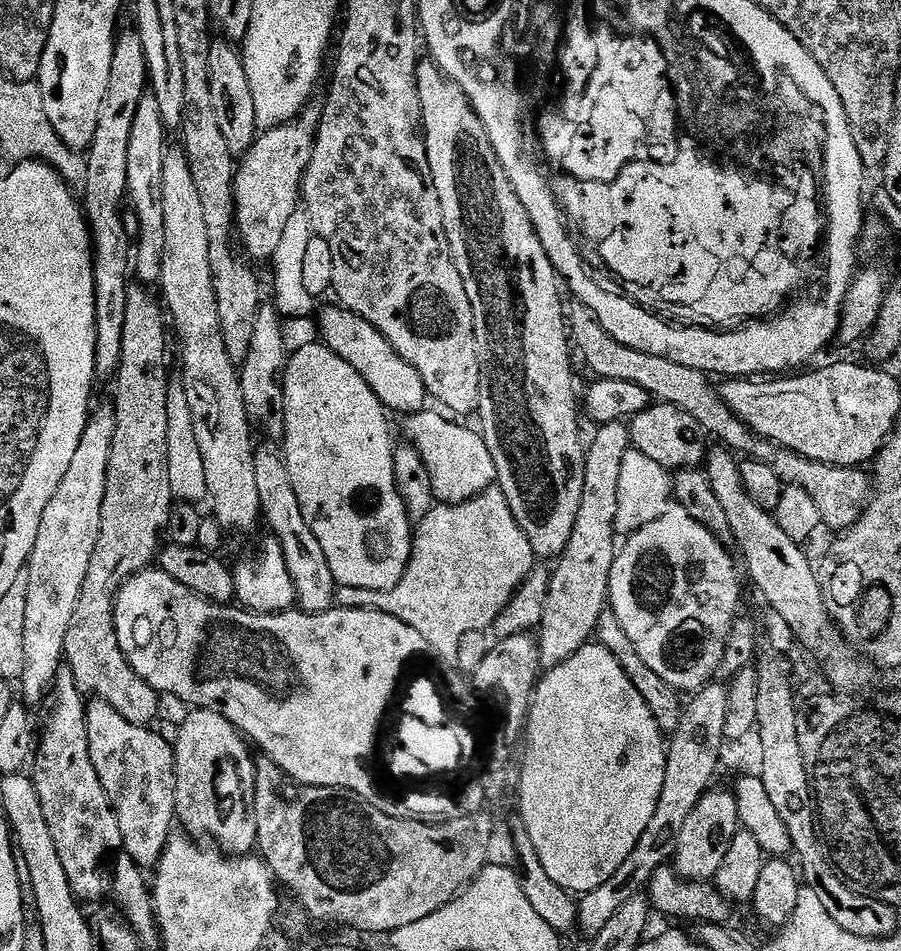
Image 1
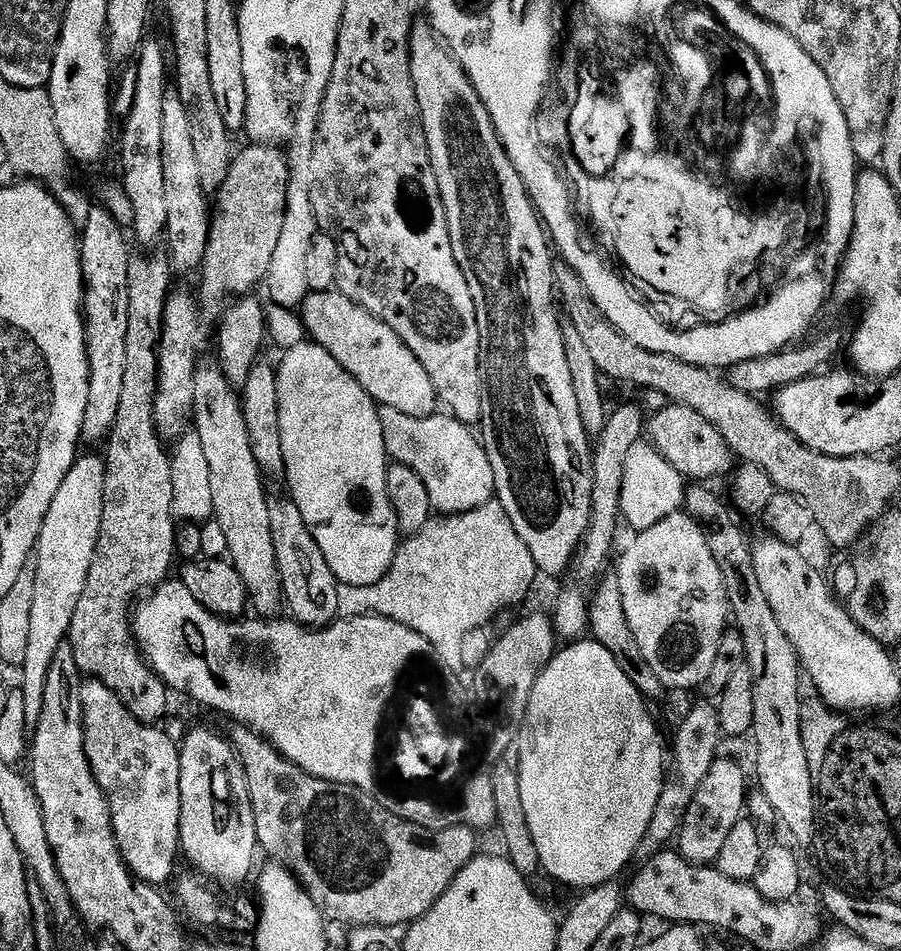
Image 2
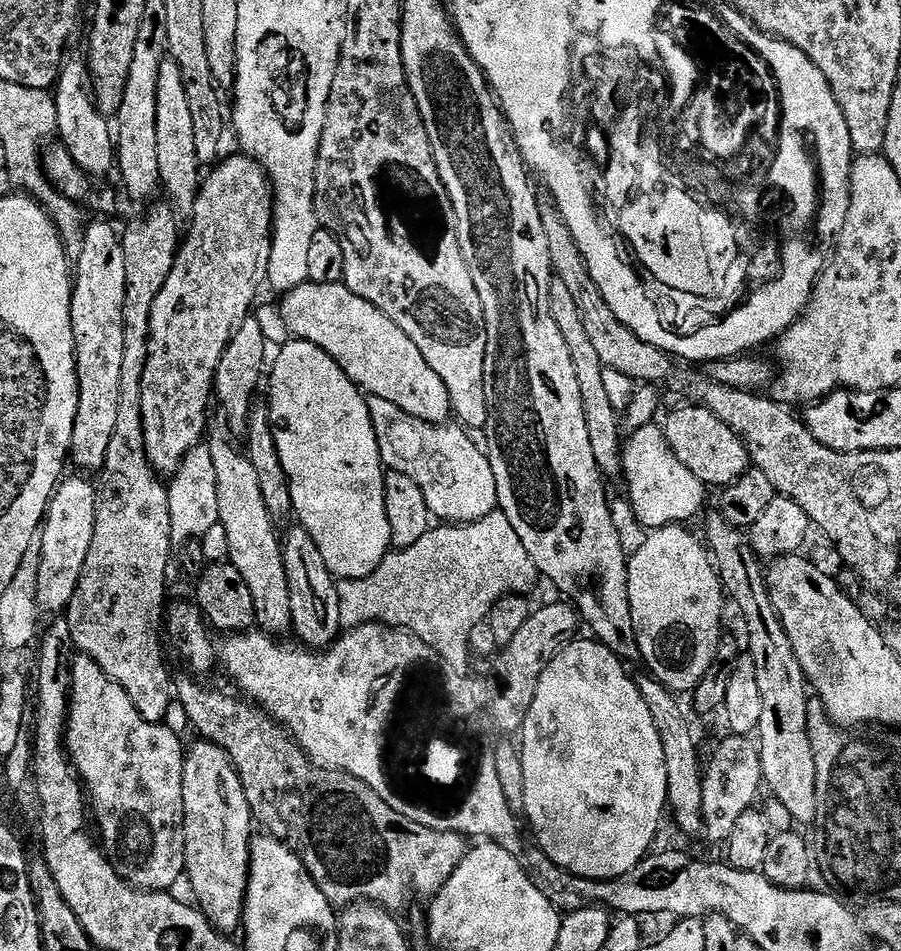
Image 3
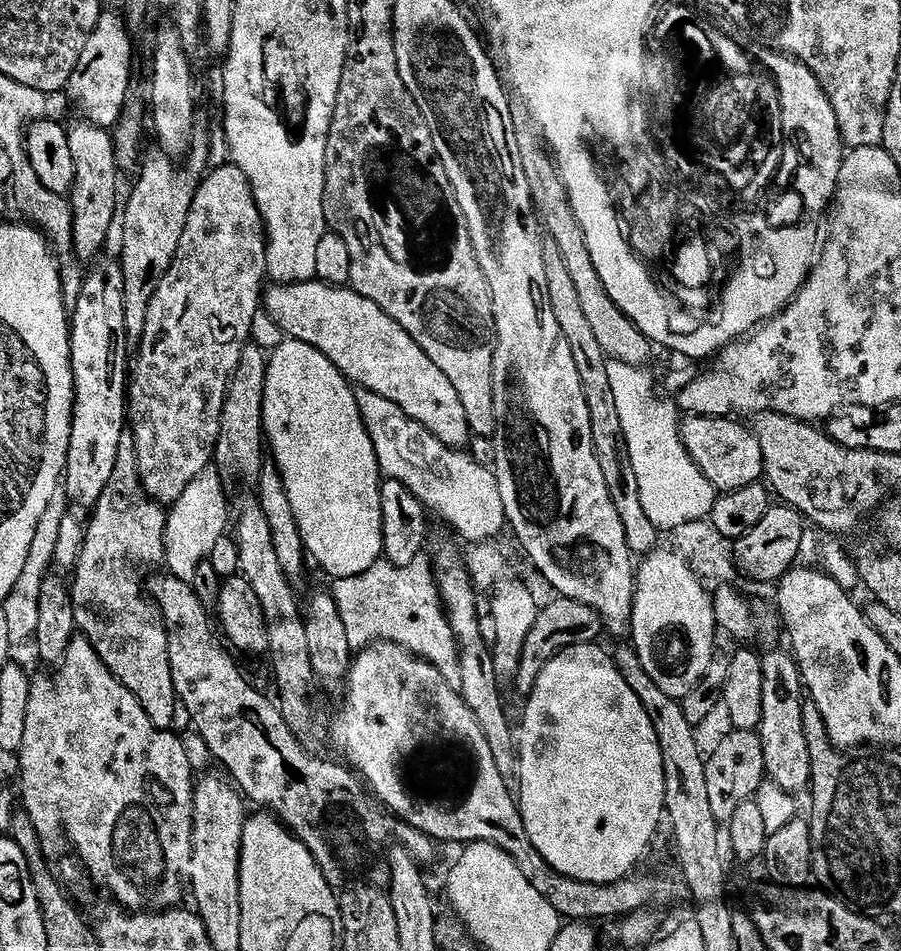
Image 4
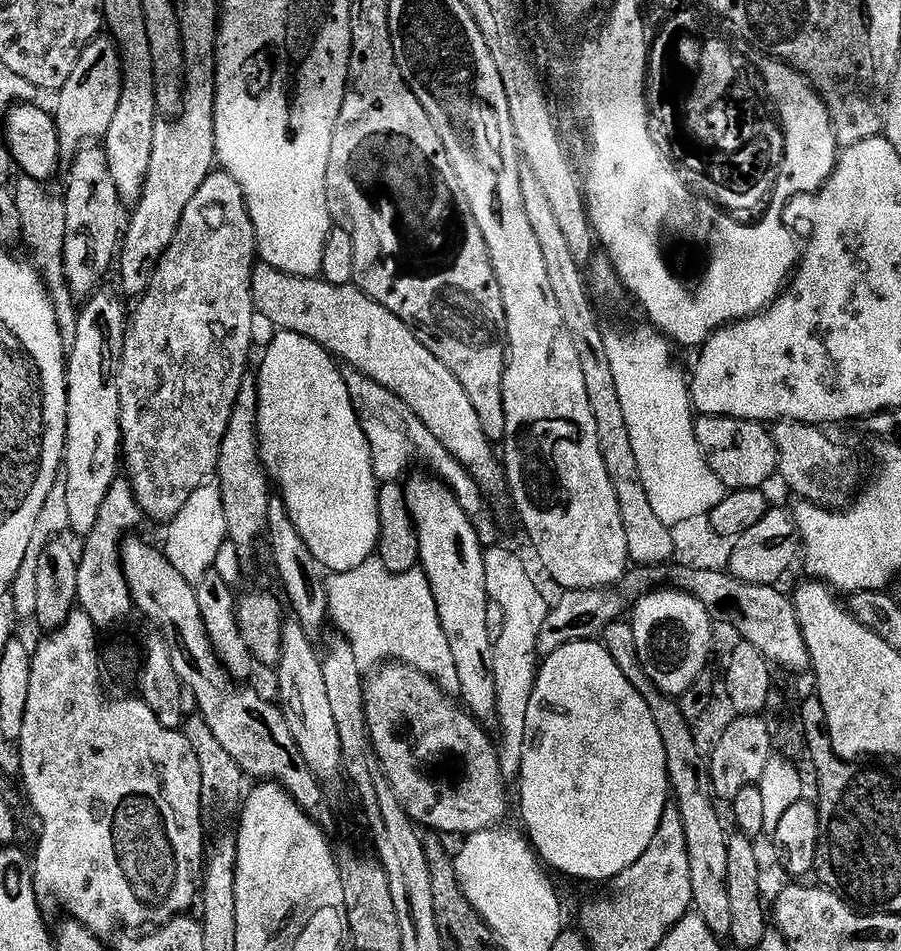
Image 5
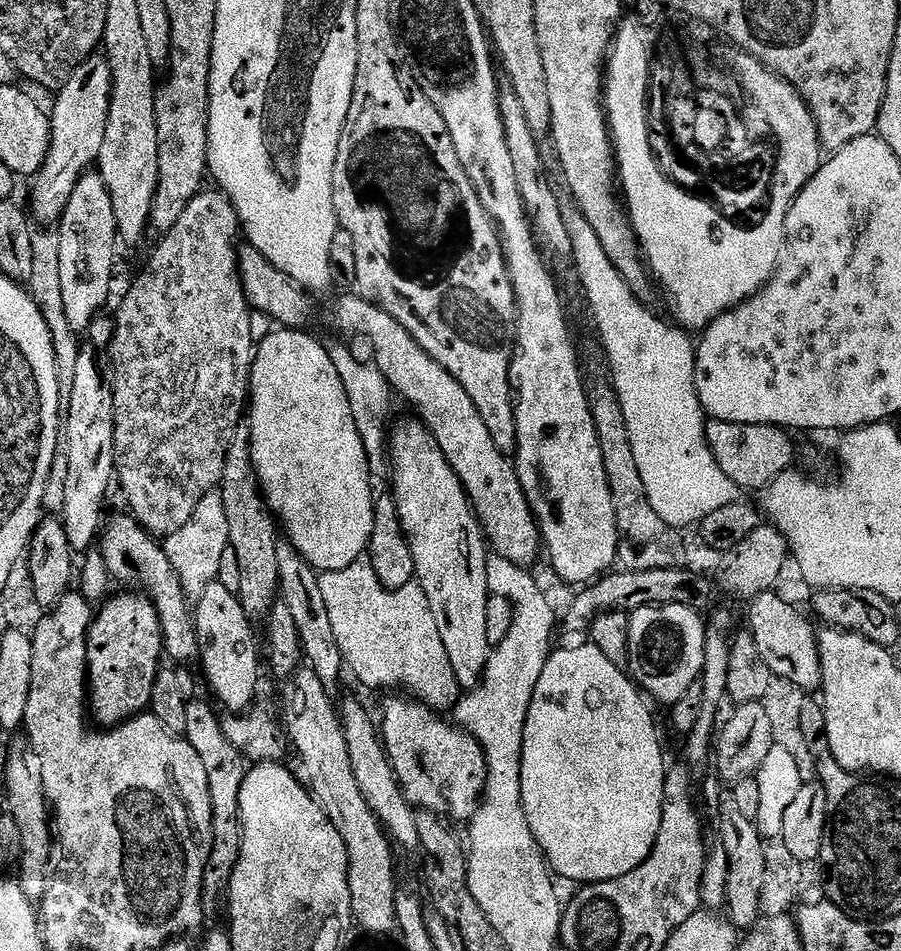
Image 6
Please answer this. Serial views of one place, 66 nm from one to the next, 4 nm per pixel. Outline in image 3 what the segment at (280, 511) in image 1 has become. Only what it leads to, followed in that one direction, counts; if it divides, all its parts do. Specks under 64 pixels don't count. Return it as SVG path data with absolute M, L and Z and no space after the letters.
M293 526L282 540L286 582L290 586L292 629L301 645L312 650L327 650L342 635L342 606L338 598L337 577L326 566L314 538L305 528Z

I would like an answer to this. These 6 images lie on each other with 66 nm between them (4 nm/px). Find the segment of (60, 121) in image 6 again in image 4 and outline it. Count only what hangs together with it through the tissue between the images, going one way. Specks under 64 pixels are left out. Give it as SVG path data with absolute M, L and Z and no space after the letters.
M115 10L101 11L98 26L84 40L82 58L68 80L66 96L81 112L83 119L99 128L115 129L120 115L130 103L128 91L132 88L132 36L123 16Z

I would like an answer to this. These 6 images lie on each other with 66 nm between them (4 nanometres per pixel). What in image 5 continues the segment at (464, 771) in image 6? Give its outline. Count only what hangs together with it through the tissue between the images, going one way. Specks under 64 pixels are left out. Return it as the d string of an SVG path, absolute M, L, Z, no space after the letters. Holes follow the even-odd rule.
M392 662L381 667L374 675L376 676L373 680L369 679L365 683L364 689L368 732L394 794L398 802L402 802L412 823L421 829L429 828L432 834L449 832L452 836L460 836L459 838L503 825L507 821L504 819L508 816L508 792L504 789L506 777L500 769L497 745L493 737L491 740L478 728L480 724L476 717L461 707L453 697L446 695L429 676L407 664ZM442 752L457 752L464 756L467 779L460 783L459 787L448 787L444 784L435 786L423 776L425 763L432 761L435 756L440 756Z

